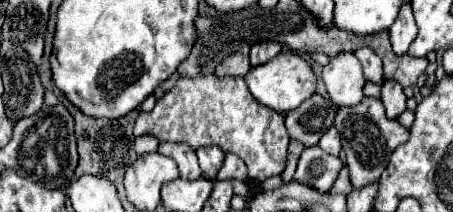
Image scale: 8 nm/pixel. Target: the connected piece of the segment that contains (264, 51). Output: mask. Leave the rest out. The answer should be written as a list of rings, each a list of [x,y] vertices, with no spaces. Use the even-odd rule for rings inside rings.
[[[257,43],[257,45],[251,47],[251,55],[249,55],[251,67],[263,65],[263,63],[271,61],[279,53],[281,53],[281,45],[279,43]]]

